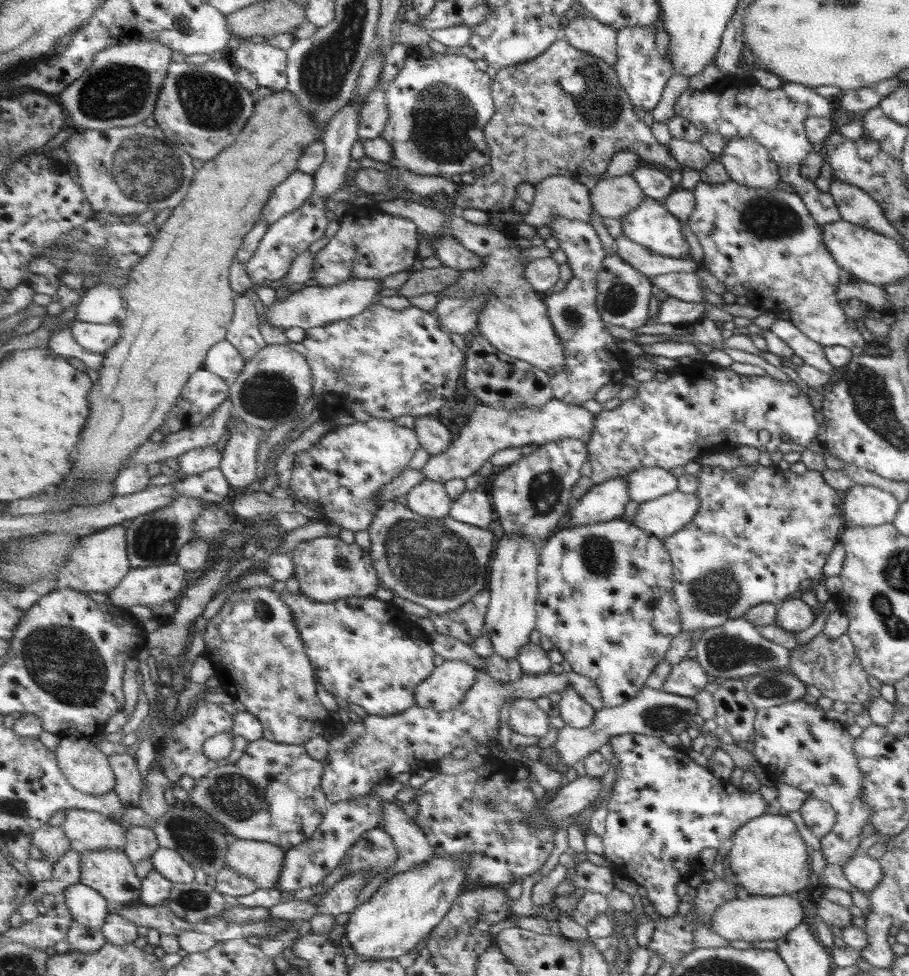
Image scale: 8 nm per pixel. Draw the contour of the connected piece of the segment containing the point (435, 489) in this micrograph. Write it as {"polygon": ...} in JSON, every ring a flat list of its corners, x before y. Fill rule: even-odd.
{"polygon":[[429,478,407,494,407,506,423,516,445,518,451,516,453,498,449,496,445,482,437,482]]}

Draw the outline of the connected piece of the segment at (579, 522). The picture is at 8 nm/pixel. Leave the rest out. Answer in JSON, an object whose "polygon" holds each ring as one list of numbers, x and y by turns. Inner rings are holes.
{"polygon":[[623,476,609,478,591,486,579,500,573,500,565,526,585,526,623,518,623,508,629,500,627,480]]}

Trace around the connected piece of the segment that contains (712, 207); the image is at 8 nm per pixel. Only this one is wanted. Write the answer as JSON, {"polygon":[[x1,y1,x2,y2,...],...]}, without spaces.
{"polygon":[[699,182,693,188,695,210,687,218,687,228,697,238,703,250,703,262,711,276,725,284,727,292,735,296,745,296,749,304,763,308,767,312,779,314,789,310,789,322,807,338,825,346,845,346,845,348,865,348,861,334,851,318,843,314,839,308,839,300,835,298,835,288,839,286,839,270,841,266,833,260,831,252,823,244,821,226,811,218,805,204,799,196,783,192,783,190,759,190,745,188,735,182,727,184,703,184]]}

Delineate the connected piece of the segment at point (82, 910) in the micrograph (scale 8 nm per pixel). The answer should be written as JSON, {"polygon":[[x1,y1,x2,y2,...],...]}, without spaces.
{"polygon":[[81,882,69,886,63,896,67,896,67,904,75,916,75,922,85,924,91,930,103,930,107,918,111,916,111,904,105,896]]}

